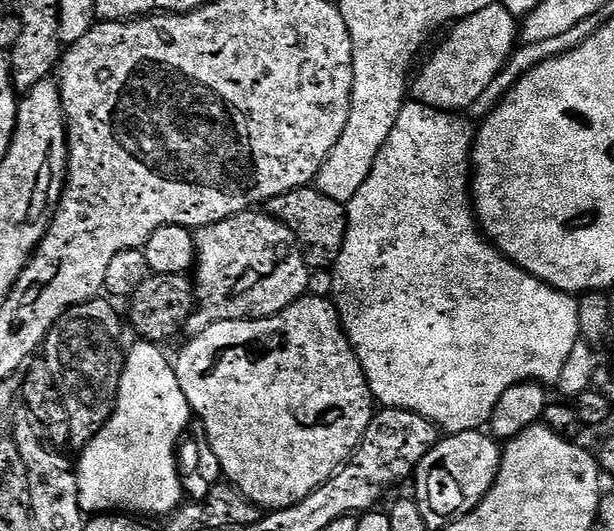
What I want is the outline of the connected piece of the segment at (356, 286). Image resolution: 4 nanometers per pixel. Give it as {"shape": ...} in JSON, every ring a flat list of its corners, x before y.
{"shape":[[418,102,404,103,401,114,397,114,397,122,393,122,393,131,390,132,389,138,385,138,385,146,381,146,381,154,377,154,373,162,373,170,369,170,369,178,365,178,361,190,357,190,357,194,353,194,351,201,345,205,345,242,329,272,332,292,330,295,339,312,339,323,343,325,343,330,361,362,361,370,369,382,372,397,382,407,400,408,421,414,447,434,482,429,491,419,493,406,497,406,497,398,501,398,501,394,505,394,509,386,528,382,538,382,544,386,554,385,561,378,561,370,565,367,573,346,581,340,577,314,578,299,572,293,557,290,523,268,517,267,481,231,469,187,471,145,475,142,477,128,463,116,466,115,446,112]]}

